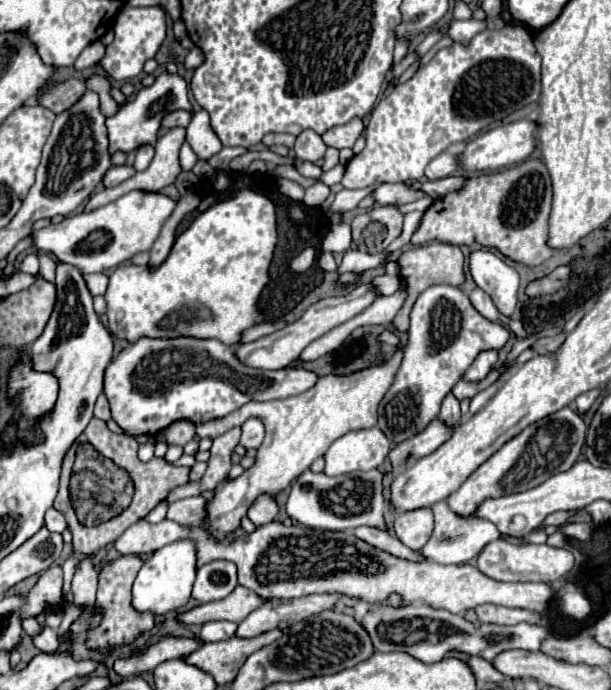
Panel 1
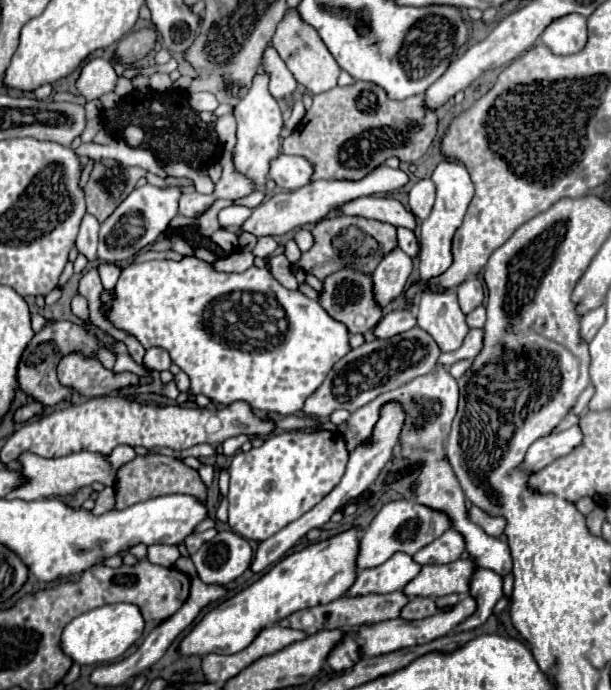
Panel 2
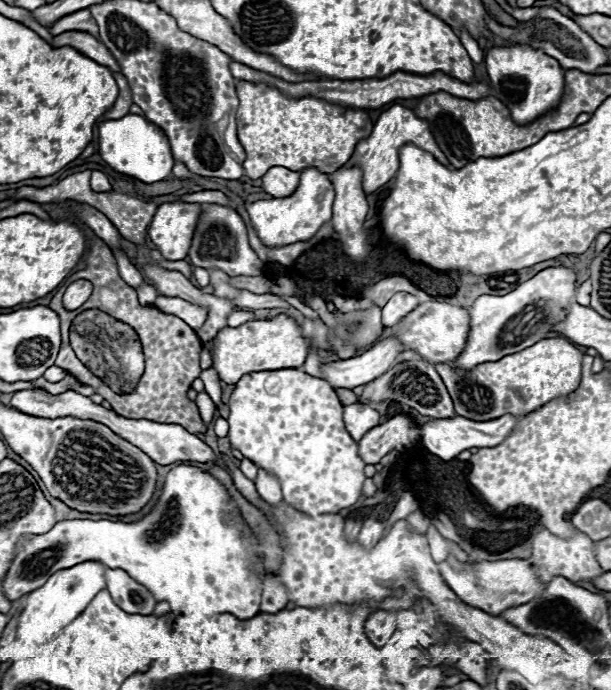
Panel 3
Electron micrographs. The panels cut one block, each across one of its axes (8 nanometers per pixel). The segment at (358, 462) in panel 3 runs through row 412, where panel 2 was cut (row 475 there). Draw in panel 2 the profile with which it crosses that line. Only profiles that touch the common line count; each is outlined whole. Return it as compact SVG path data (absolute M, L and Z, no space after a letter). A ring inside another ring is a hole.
M278 432L260 448L238 452L228 468L228 524L246 540L262 542L314 508L340 482L348 450L340 432Z

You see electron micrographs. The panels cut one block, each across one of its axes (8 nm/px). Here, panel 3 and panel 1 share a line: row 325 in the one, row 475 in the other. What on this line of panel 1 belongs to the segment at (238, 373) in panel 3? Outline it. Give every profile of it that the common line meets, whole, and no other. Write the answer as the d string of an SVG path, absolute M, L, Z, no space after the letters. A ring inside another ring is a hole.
M398 350L398 354L394 354L392 358L386 360L386 364L382 366L376 366L376 368L368 368L368 370L362 370L362 372L356 372L352 376L324 376L320 378L310 390L302 392L302 394L296 394L296 396L290 396L290 398L284 398L284 400L270 400L270 402L252 402L250 406L246 408L240 408L234 412L234 416L228 414L228 420L210 420L210 422L204 422L204 424L198 424L196 426L196 436L198 438L216 438L224 432L228 432L230 428L236 428L236 426L242 426L248 418L246 416L258 416L264 426L266 426L266 438L262 442L262 446L258 448L258 454L256 454L256 464L252 468L248 468L240 478L236 480L224 480L220 482L220 486L216 486L216 496L214 500L208 502L208 520L206 520L206 530L216 534L216 538L224 540L230 532L234 532L240 524L240 518L246 516L246 510L248 506L254 502L256 496L268 492L272 496L276 496L280 490L284 490L296 476L300 476L304 470L310 468L310 464L318 458L318 456L324 456L326 450L330 448L330 444L338 438L342 438L344 434L348 432L354 432L354 430L364 430L364 428L372 428L378 424L378 404L382 402L384 394L388 392L388 388L392 386L394 382L394 374L398 372L398 366L400 366L400 360L402 360L402 350Z

